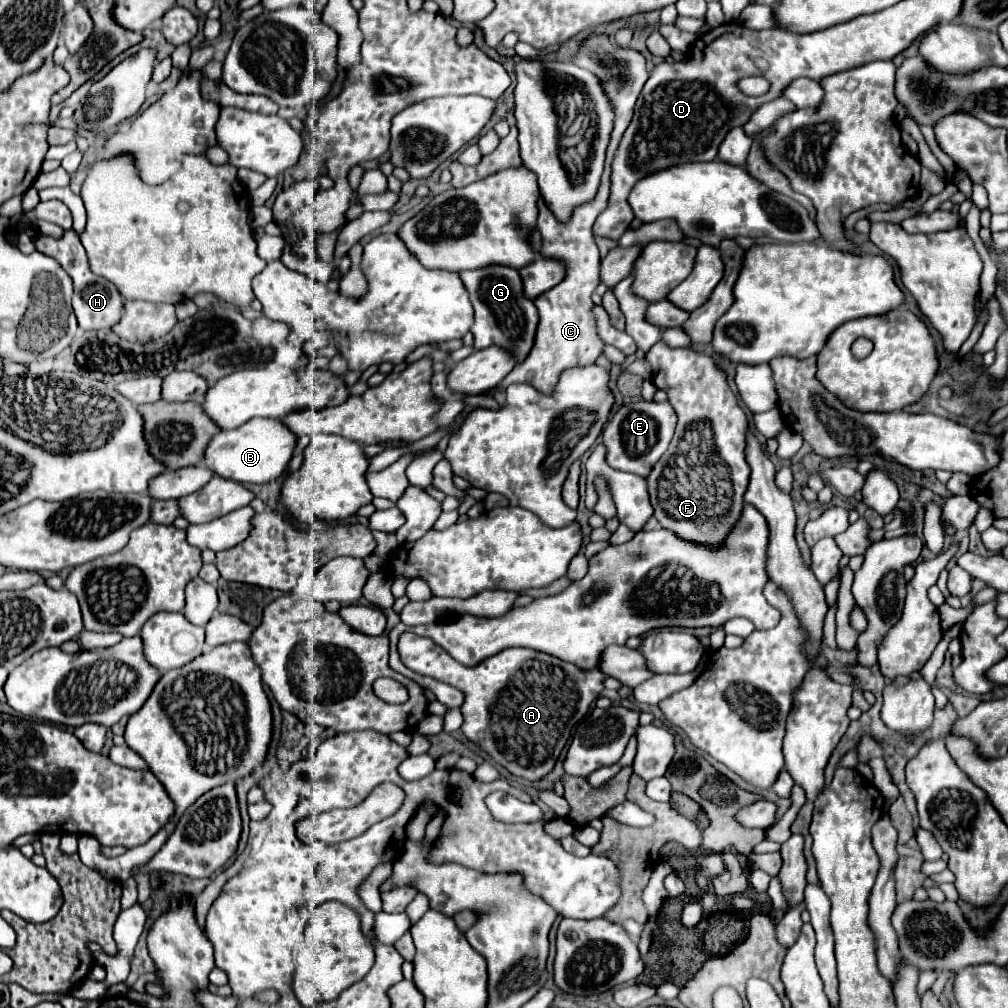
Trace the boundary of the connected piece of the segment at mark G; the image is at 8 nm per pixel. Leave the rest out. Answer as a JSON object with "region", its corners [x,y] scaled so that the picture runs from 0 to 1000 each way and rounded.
{"region":[[[479,265],[473,269],[457,269],[455,273],[461,287],[465,289],[465,297],[471,307],[471,320],[467,324],[471,346],[481,346],[487,342],[499,344],[509,352],[511,362],[515,362],[529,344],[529,320],[533,320],[533,305],[527,297],[521,297],[517,289],[515,269],[507,265]]]}

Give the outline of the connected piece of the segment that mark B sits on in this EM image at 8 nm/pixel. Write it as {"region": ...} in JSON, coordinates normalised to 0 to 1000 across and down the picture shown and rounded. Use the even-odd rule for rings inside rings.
{"region":[[[247,416],[245,420],[217,428],[211,432],[207,441],[203,443],[203,459],[205,463],[223,475],[231,475],[237,479],[267,479],[273,477],[283,465],[291,451],[295,434],[283,426],[279,418],[271,416]]]}

